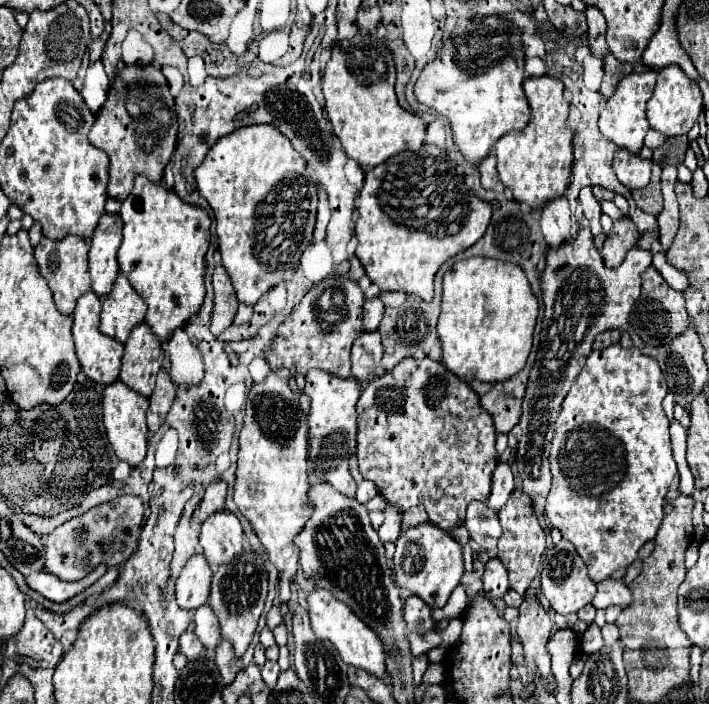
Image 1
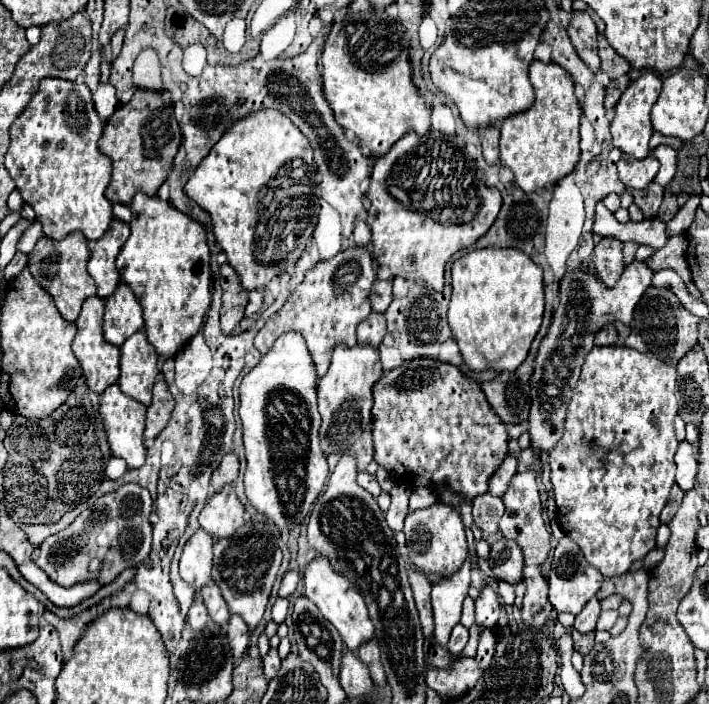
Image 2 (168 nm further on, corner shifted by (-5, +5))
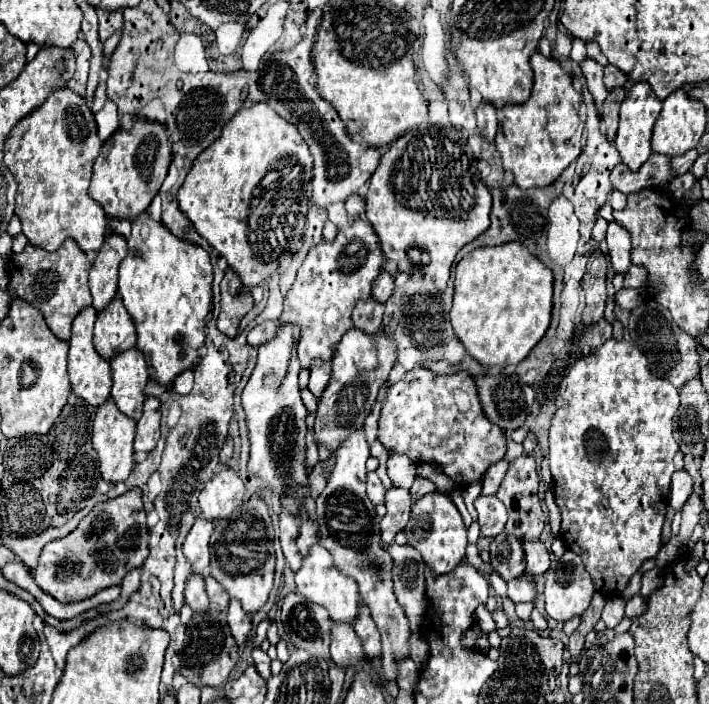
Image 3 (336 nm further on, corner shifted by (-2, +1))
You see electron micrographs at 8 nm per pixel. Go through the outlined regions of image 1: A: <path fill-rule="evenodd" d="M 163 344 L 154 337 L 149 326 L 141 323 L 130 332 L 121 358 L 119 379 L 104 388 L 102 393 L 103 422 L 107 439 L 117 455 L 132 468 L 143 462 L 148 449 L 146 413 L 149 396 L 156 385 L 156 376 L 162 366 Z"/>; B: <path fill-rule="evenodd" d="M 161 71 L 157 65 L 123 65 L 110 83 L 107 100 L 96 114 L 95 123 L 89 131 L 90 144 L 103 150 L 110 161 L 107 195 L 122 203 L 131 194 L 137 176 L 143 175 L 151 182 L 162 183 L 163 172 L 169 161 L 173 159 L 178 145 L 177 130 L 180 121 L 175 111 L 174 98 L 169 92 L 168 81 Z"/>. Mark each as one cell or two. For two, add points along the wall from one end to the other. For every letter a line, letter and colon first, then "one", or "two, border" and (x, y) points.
A: two, border (118, 380), (133, 389), (147, 398)
B: one

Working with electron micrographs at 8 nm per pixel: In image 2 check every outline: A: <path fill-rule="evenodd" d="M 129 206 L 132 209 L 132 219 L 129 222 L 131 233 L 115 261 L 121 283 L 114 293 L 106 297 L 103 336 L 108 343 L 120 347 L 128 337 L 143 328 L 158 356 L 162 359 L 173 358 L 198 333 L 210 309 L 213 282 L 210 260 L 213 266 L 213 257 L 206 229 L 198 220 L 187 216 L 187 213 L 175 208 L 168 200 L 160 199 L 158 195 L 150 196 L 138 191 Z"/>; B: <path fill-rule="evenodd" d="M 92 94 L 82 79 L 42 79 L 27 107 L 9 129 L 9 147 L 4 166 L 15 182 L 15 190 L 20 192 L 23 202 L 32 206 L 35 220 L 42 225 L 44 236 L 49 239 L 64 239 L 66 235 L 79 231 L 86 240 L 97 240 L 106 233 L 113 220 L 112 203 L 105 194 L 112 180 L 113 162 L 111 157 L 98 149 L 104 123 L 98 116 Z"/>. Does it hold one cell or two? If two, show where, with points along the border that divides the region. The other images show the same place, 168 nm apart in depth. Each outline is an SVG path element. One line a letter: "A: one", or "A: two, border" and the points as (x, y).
A: two, border (121, 282), (123, 281), (127, 284), (141, 304), (143, 327)
B: one

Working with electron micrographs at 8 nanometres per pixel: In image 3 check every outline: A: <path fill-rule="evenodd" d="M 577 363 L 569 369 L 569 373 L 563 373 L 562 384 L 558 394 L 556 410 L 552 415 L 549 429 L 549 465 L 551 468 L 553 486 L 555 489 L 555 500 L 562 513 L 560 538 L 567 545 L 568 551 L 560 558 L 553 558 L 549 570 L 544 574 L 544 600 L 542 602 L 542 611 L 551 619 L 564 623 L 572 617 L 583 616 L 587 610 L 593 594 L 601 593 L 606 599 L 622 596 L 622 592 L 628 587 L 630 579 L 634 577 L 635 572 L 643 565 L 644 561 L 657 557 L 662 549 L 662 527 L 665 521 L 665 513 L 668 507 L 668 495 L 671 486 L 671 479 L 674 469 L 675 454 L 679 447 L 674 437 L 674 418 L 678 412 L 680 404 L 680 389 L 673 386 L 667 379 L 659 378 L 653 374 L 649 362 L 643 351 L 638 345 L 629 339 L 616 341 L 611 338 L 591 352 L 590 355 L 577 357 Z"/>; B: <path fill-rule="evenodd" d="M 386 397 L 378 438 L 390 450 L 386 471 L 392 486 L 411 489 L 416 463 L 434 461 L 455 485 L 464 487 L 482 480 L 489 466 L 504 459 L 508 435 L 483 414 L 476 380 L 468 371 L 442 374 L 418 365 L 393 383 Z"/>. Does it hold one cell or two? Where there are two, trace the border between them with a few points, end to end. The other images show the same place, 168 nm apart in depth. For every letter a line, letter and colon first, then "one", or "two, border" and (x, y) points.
A: two, border (568, 550), (572, 550), (580, 558), (596, 591)
B: two, border (390, 451), (402, 452), (415, 463)

